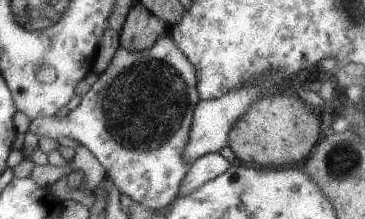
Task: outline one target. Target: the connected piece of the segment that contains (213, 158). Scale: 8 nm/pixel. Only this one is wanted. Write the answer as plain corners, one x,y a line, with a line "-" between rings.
218,151
206,153
189,164
189,169
182,177
177,198
188,196
201,184
212,180
216,175
222,174
230,166
230,161
222,157

